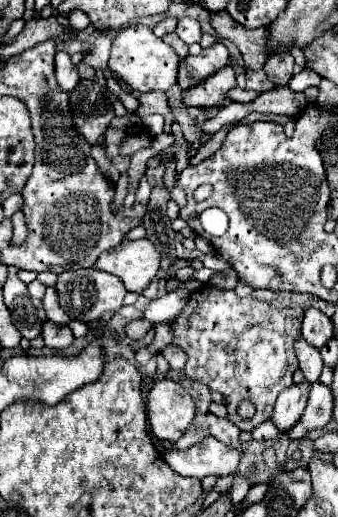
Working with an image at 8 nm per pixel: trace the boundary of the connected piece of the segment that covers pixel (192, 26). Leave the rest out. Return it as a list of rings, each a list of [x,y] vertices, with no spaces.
[[[190,17],[178,19],[176,35],[178,35],[186,45],[198,43],[198,41],[200,41],[200,25],[198,25],[198,21],[196,21],[196,19],[190,19]]]

